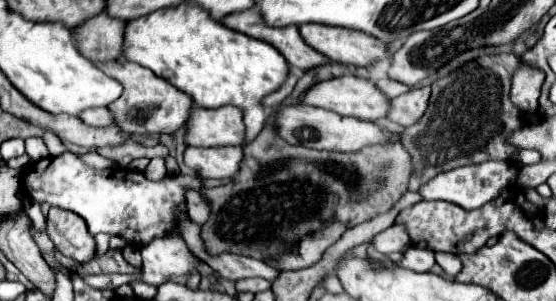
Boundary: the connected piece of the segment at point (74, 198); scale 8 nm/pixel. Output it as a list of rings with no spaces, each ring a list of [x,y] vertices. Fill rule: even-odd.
[[[75,153],[59,157],[45,157],[33,163],[25,173],[25,193],[53,207],[61,207],[81,215],[91,235],[113,233],[129,239],[135,247],[147,245],[155,237],[165,237],[171,231],[179,231],[173,207],[185,201],[185,187],[201,189],[201,177],[165,177],[163,181],[151,181],[135,169],[95,169],[85,165]]]

